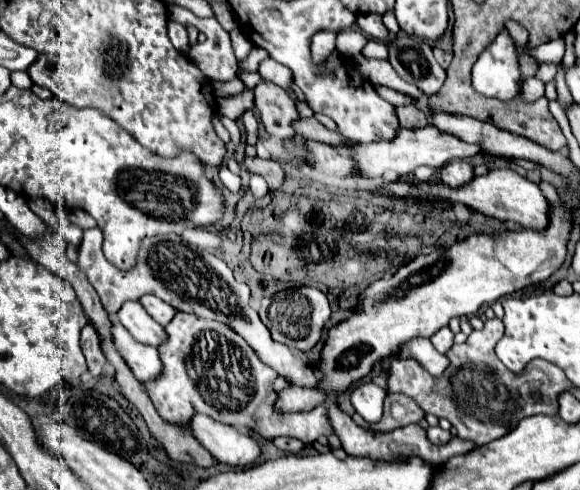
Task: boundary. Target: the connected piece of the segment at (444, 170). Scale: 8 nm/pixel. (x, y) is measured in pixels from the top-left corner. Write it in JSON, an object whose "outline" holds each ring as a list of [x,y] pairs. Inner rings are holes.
{"outline":[[[453,161],[441,167],[441,181],[449,187],[461,187],[473,177],[473,167],[467,161]]]}

